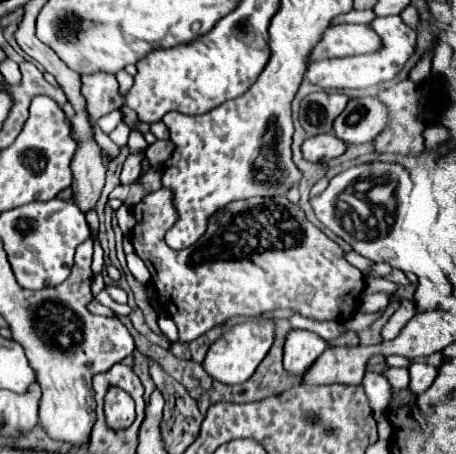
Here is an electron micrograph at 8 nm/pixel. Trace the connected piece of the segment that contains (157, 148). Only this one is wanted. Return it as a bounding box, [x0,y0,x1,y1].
[146,140,174,167]

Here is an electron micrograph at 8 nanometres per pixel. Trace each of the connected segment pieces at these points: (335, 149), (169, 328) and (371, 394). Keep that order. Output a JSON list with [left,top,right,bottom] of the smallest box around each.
[[302,135,346,163],[158,315,178,343],[362,373,390,412]]

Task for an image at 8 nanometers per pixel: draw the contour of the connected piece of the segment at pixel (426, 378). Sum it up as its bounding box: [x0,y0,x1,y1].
[408,363,436,395]

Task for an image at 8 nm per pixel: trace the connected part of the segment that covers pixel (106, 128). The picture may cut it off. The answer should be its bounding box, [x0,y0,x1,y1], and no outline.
[98,111,122,133]

